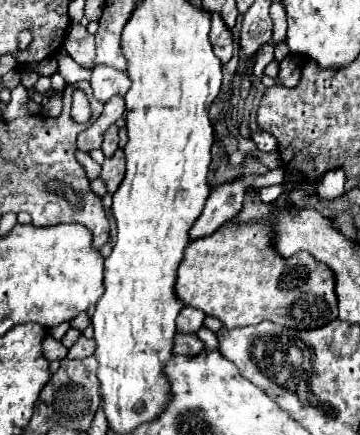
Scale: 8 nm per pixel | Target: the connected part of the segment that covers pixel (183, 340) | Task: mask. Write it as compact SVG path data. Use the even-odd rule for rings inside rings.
M177 333L175 339L175 353L179 355L199 355L205 349L203 341L197 339L197 335L181 335Z

